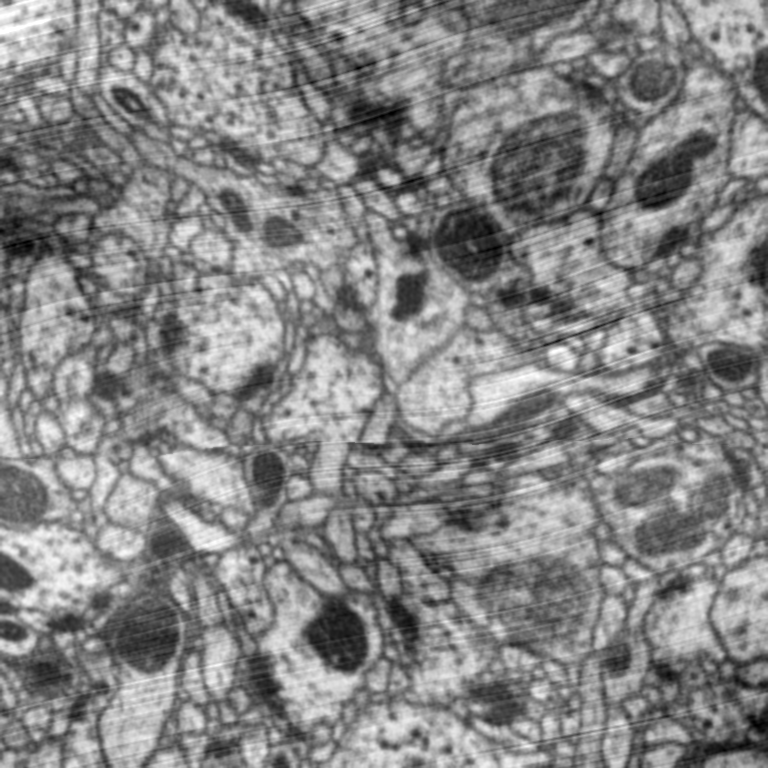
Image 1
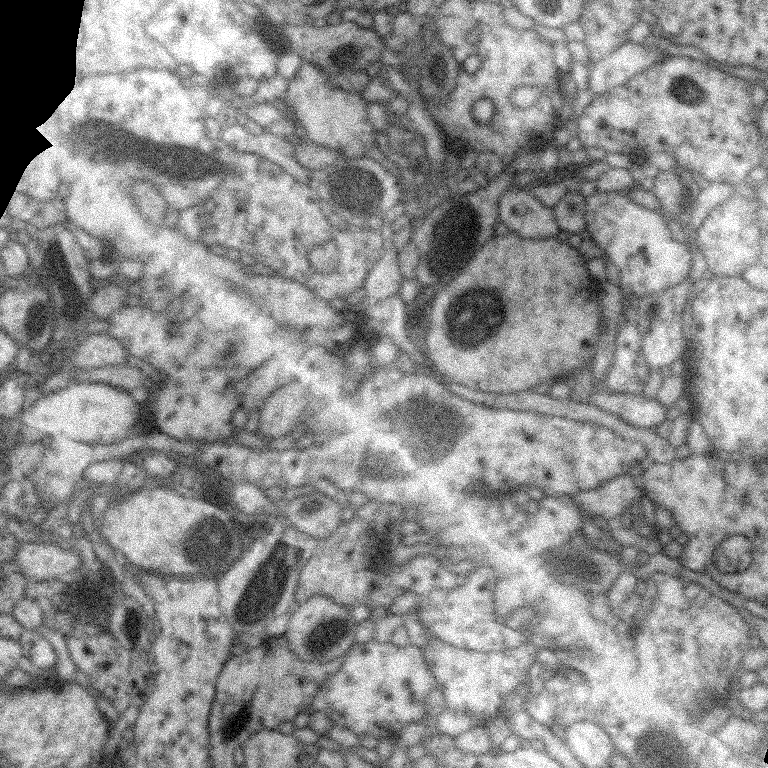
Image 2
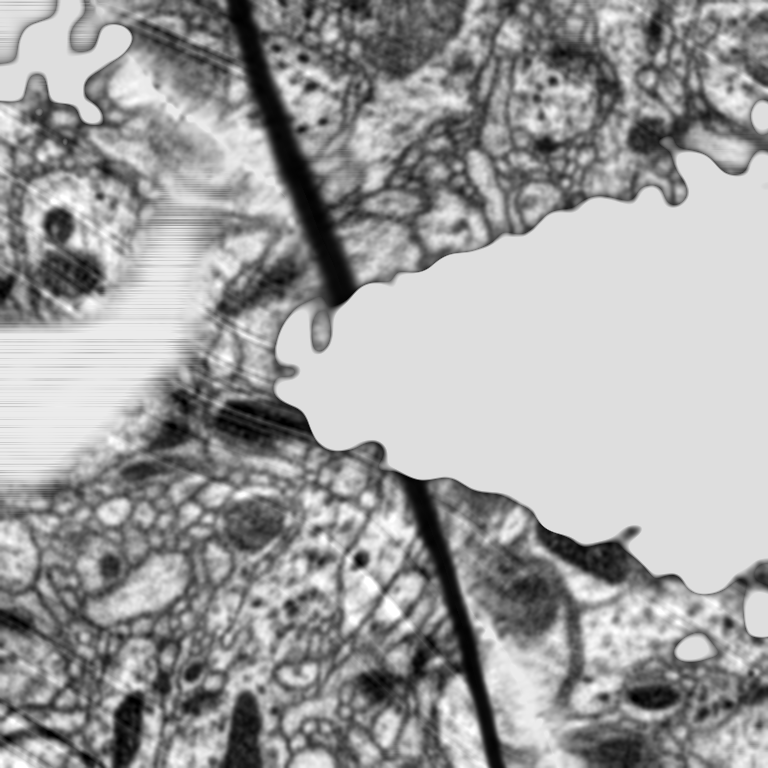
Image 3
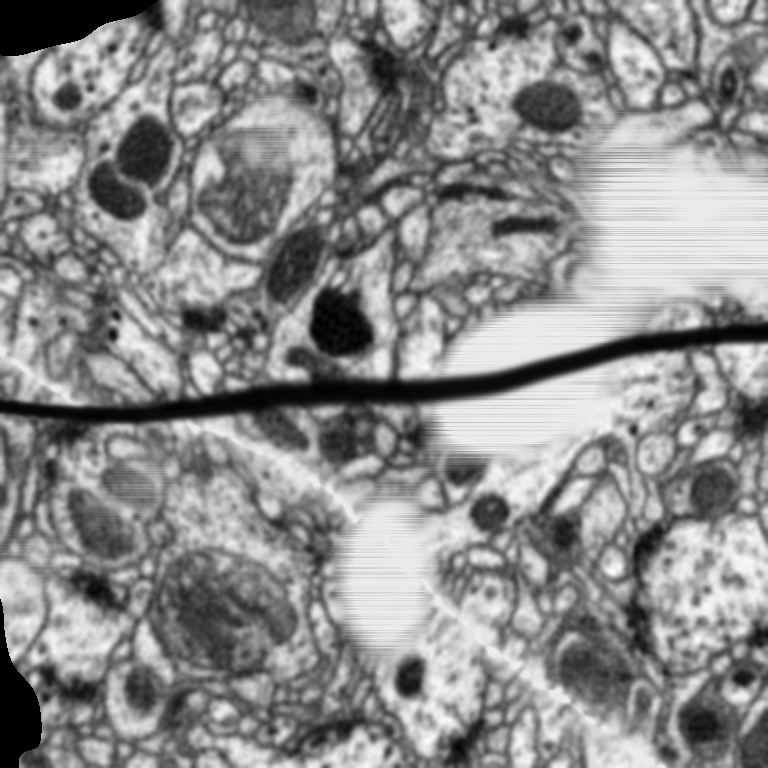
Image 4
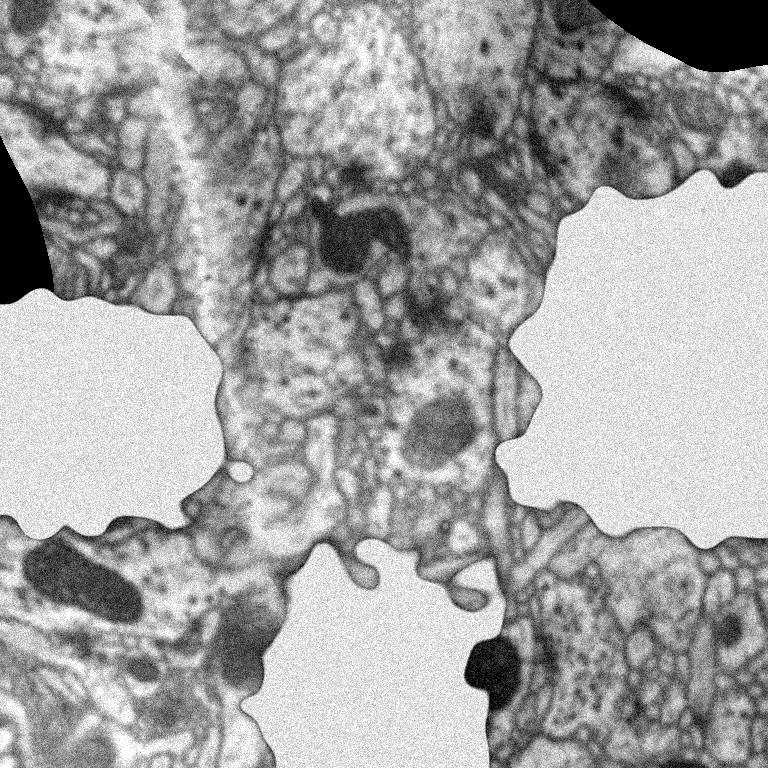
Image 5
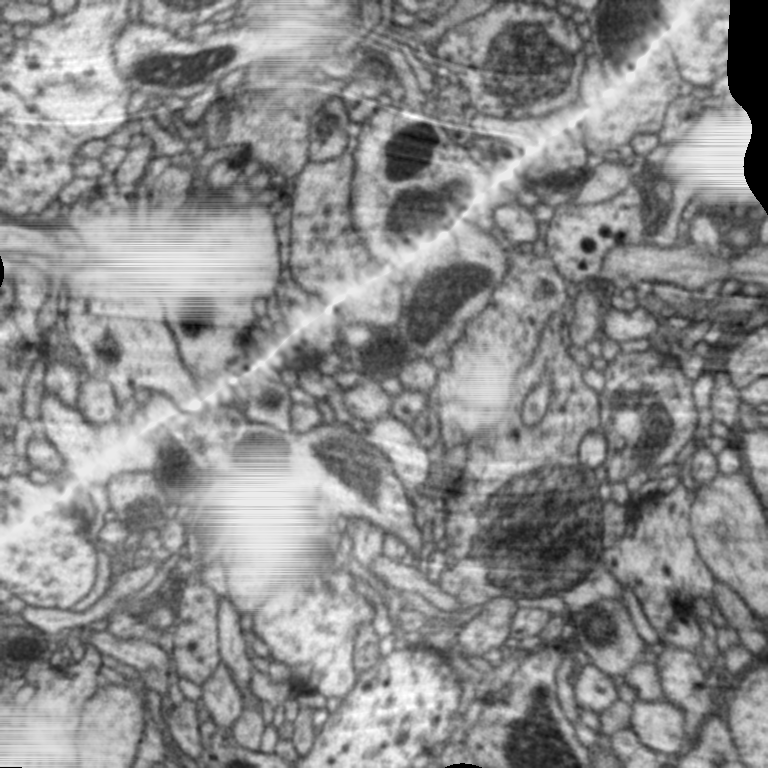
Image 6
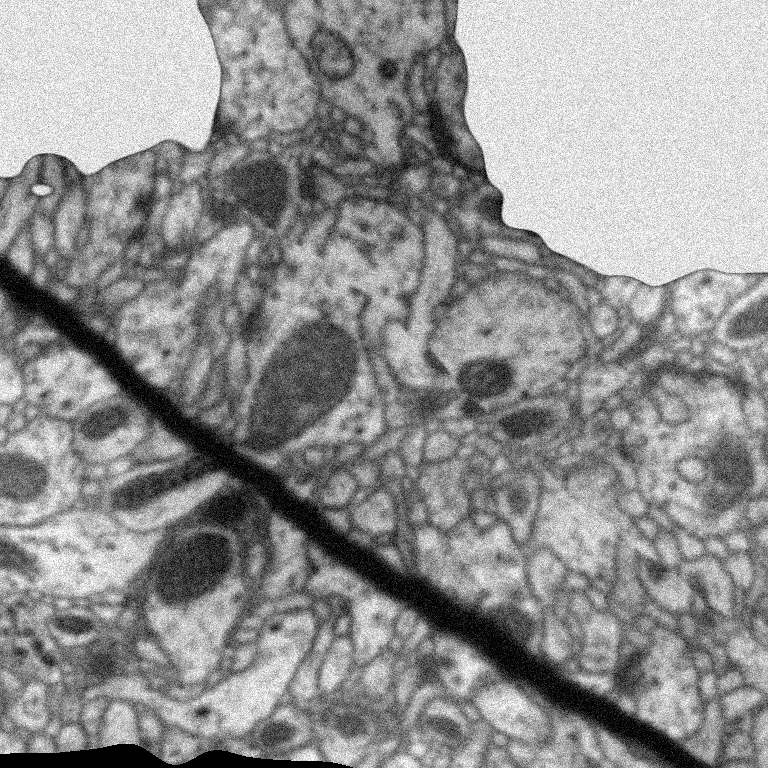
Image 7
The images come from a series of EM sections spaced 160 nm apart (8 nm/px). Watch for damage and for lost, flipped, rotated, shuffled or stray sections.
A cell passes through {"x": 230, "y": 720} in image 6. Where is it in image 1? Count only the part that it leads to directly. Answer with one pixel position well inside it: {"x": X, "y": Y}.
{"x": 222, "y": 648}

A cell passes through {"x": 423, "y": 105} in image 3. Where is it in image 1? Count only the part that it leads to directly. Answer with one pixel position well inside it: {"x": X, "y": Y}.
{"x": 356, "y": 17}

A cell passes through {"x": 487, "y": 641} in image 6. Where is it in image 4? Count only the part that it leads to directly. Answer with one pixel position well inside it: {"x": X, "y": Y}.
{"x": 256, "y": 687}

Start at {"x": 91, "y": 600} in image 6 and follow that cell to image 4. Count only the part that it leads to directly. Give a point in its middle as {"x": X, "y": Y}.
{"x": 641, "y": 391}

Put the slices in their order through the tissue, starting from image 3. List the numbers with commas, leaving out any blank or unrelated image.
3, 2, 7, 5, 1, 4, 6

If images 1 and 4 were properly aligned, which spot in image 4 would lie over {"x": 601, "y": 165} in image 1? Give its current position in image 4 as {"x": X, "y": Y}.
{"x": 195, "y": 189}

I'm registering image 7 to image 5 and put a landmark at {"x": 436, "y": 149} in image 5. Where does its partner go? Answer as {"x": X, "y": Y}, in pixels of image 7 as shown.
{"x": 324, "y": 119}

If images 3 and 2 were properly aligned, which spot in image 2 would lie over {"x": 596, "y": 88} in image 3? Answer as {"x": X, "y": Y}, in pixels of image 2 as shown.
{"x": 678, "y": 695}

